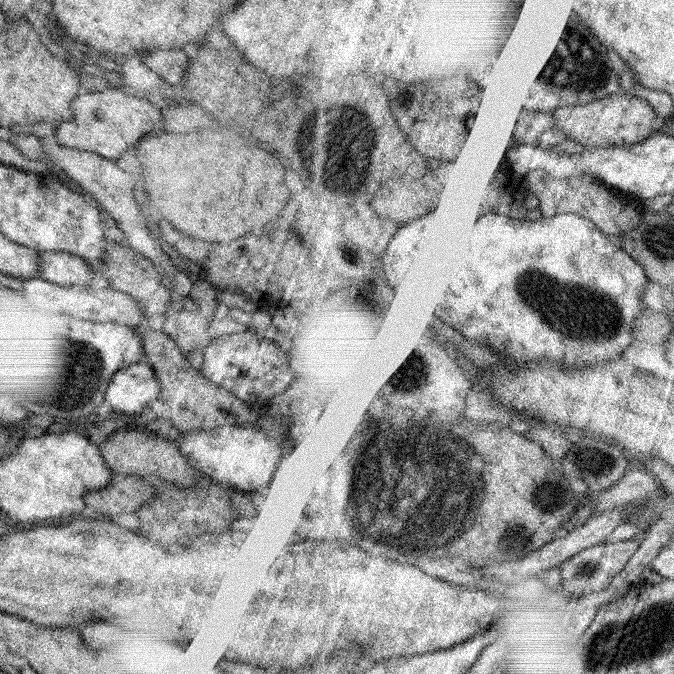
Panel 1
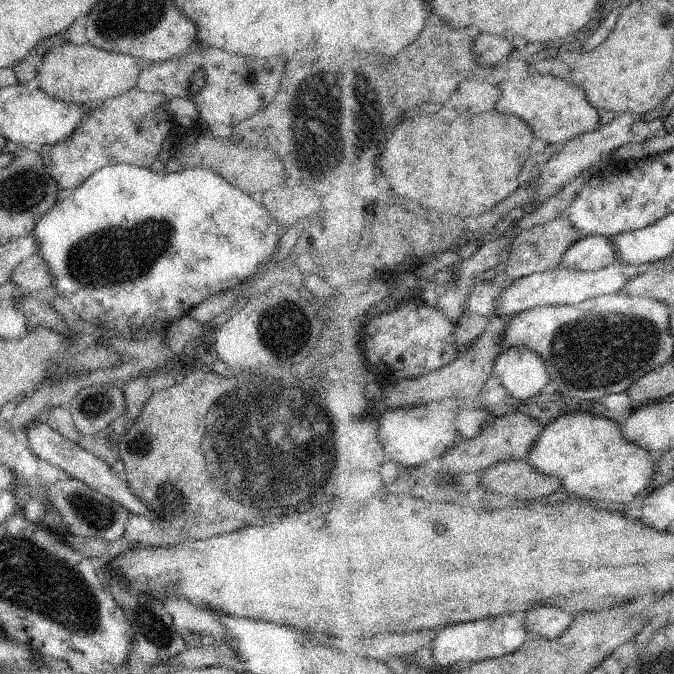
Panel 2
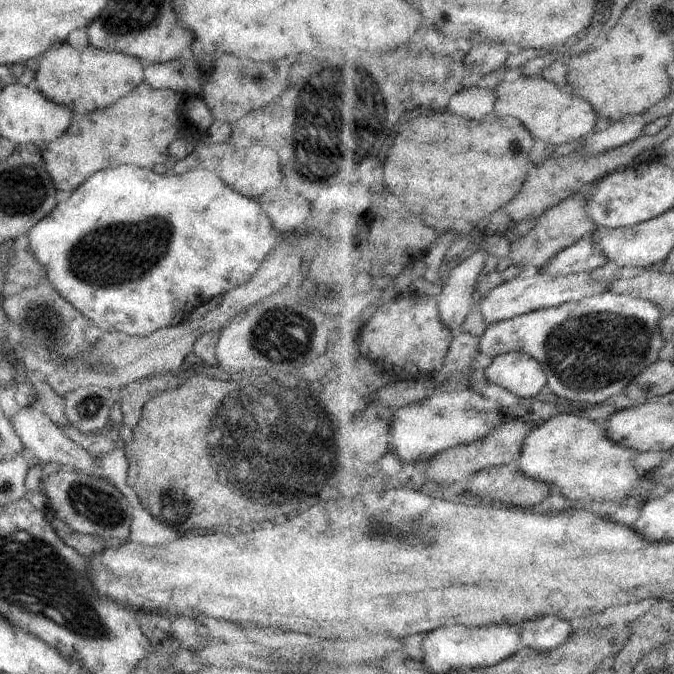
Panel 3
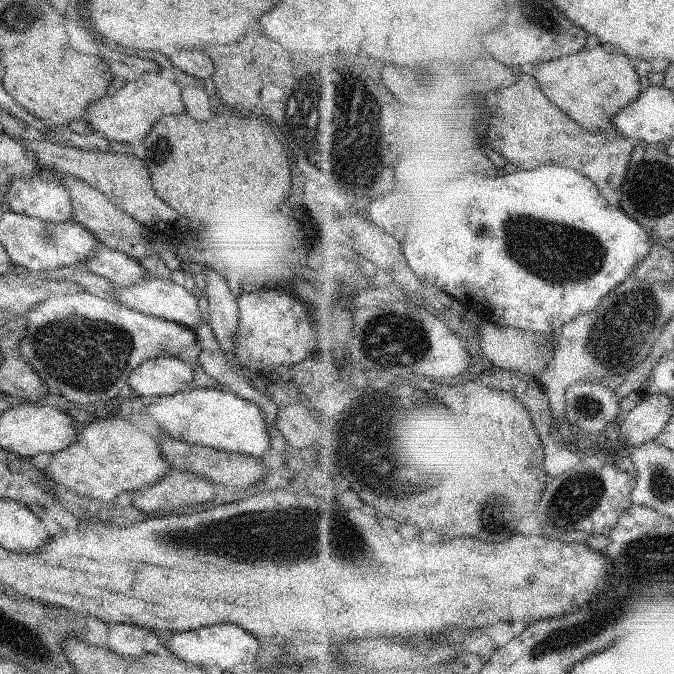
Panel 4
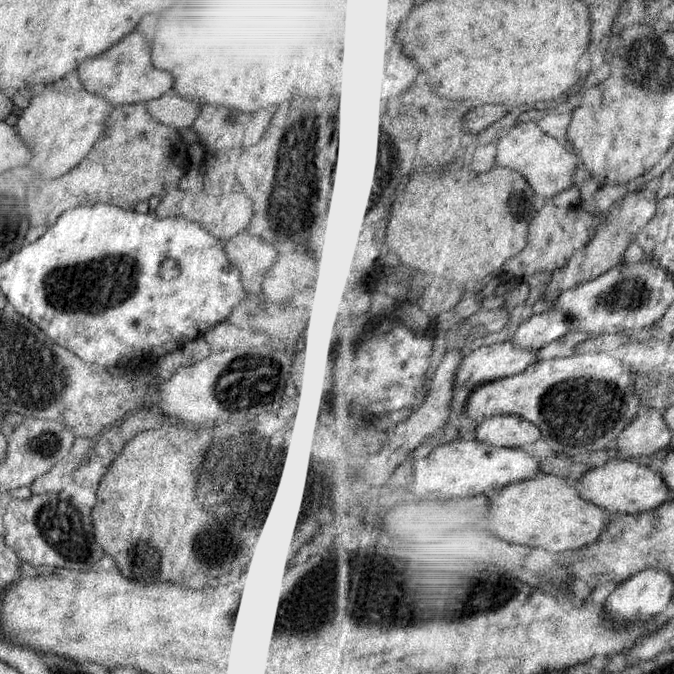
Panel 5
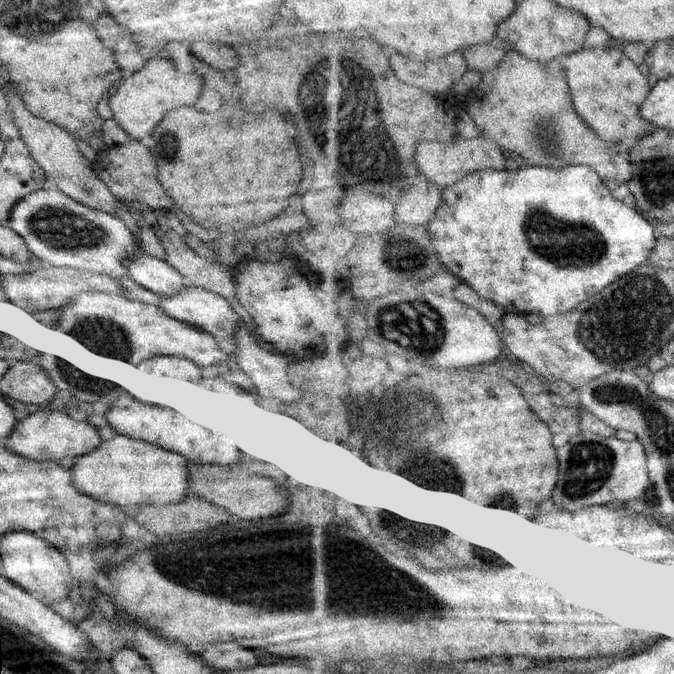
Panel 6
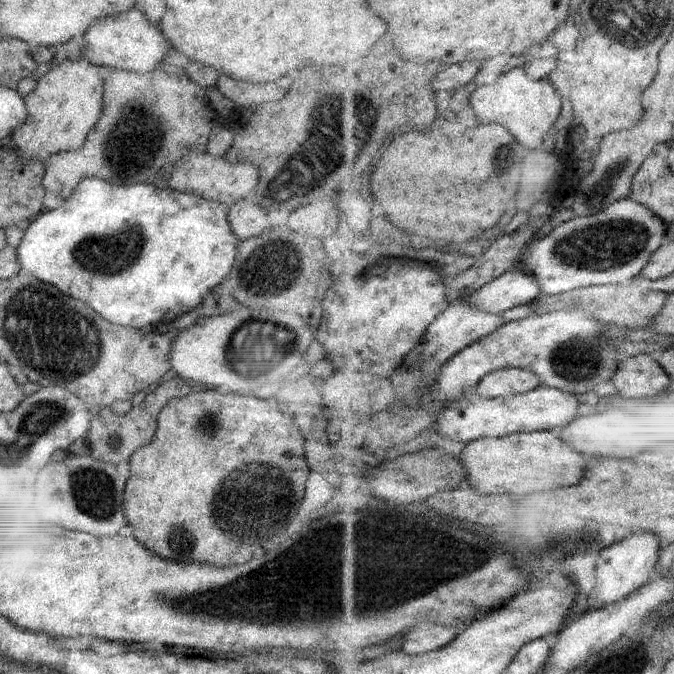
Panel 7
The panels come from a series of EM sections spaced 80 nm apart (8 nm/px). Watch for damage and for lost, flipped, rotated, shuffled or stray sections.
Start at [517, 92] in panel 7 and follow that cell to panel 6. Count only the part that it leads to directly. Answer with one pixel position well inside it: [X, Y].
[143, 99]

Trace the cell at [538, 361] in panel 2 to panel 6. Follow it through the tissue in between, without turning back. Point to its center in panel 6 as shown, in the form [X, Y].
[162, 369]

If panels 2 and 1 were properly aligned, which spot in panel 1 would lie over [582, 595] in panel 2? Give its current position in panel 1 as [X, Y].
[69, 617]

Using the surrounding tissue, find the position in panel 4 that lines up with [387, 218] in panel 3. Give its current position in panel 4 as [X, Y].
[286, 218]

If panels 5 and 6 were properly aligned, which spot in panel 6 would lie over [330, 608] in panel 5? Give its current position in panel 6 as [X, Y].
[331, 574]

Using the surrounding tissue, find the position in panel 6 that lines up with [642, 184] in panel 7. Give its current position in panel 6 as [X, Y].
[35, 174]

